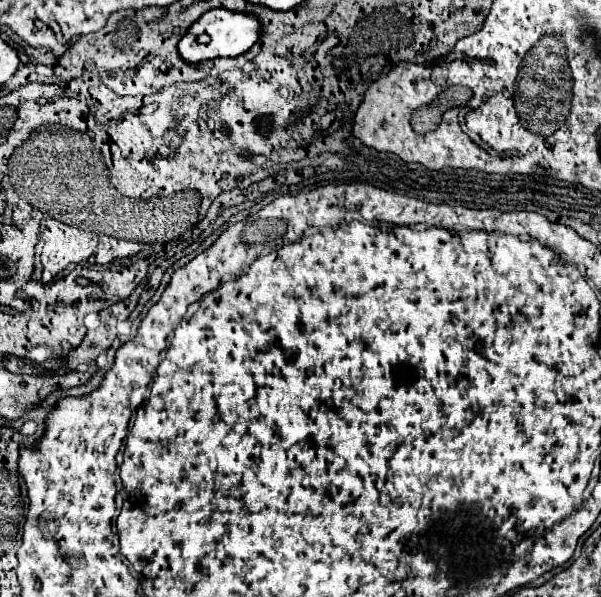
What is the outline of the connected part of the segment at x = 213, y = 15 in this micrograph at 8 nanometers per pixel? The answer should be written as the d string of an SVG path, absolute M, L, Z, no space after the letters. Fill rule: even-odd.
M212 9L204 13L184 35L180 41L178 49L184 61L188 63L200 63L216 57L238 57L246 53L254 43L258 43L262 37L262 21L254 13L236 13L236 11L226 11L226 9ZM206 33L210 37L210 43L198 43L196 37Z

